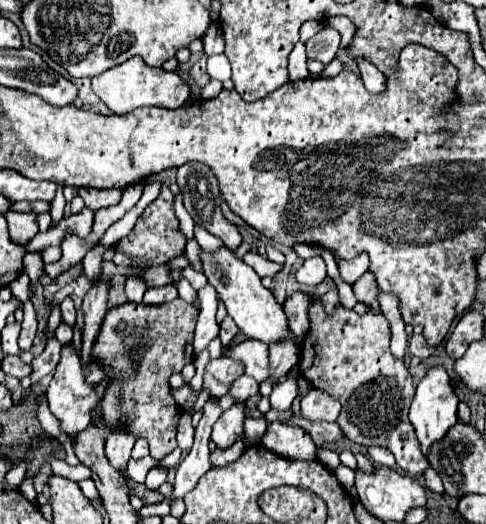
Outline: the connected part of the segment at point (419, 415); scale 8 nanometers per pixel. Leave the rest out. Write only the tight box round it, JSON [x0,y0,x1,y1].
[409,367,459,455]

